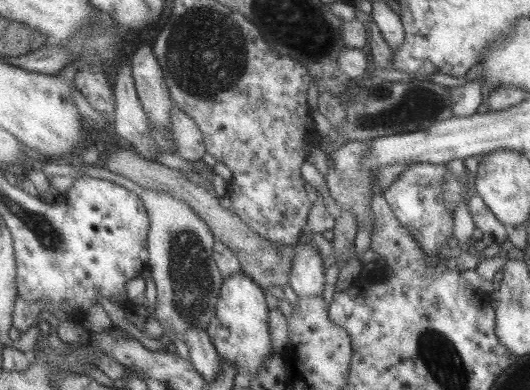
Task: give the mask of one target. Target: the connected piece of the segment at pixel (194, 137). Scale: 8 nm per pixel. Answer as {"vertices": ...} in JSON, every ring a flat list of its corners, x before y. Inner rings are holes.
{"vertices":[[176,106,172,107,169,119,171,136,176,143,176,154,188,162,200,161,205,153,203,134,200,129]]}

